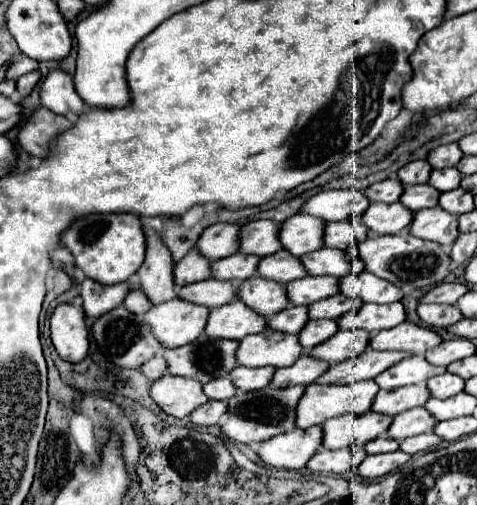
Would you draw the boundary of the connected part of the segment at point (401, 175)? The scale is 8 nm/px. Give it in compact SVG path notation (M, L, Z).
M411 161L405 167L397 171L397 179L403 185L415 185L415 183L427 183L427 175L431 173L431 165L427 161Z

